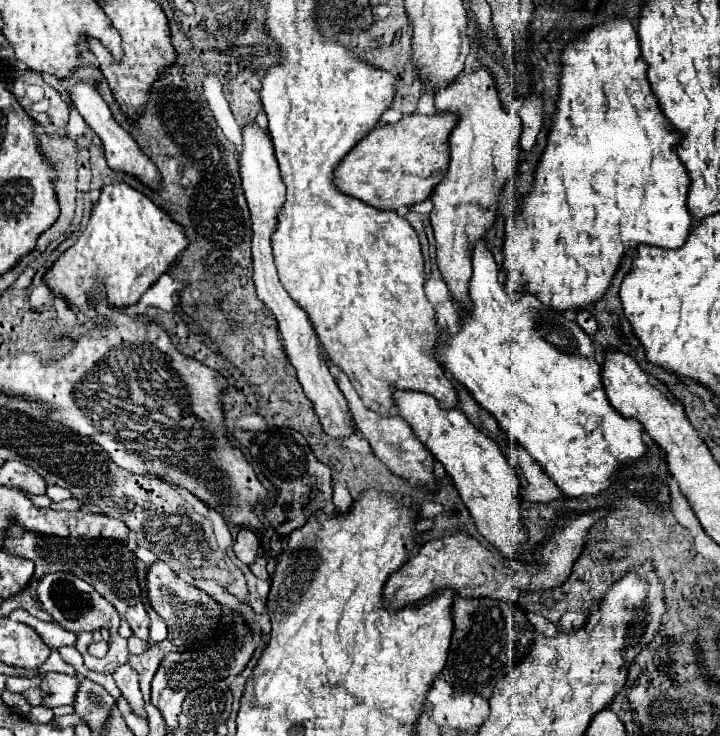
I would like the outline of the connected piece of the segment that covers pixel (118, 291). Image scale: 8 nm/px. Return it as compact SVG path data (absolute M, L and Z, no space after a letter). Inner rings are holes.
M112 182L102 188L86 230L78 236L74 246L60 254L60 258L44 274L44 282L94 320L96 314L86 312L90 306L86 292L92 290L98 278L106 286L108 302L112 306L132 306L170 268L186 246L188 238L184 228L174 222L164 208L156 206L146 194L130 184Z

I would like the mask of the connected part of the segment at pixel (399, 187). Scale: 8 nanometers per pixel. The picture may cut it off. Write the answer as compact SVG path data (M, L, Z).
M436 112L430 116L410 114L396 124L376 126L364 140L360 140L336 168L336 186L348 196L354 196L374 208L398 210L400 206L414 206L430 198L432 188L448 168L450 150L448 138L458 124L458 112Z

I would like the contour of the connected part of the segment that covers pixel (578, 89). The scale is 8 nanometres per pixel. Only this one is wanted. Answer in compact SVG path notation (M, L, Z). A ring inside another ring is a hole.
M614 16L602 24L604 28L592 28L584 32L582 38L570 40L564 50L562 50L562 74L560 74L560 90L558 90L558 100L556 100L556 112L552 116L552 124L548 130L548 144L546 150L534 170L534 180L532 180L532 190L520 198L514 224L510 228L510 238L506 238L504 244L504 270L508 274L506 286L510 294L516 290L526 290L530 294L536 294L540 302L550 304L554 310L562 312L568 308L588 308L590 302L596 302L598 298L604 296L606 288L612 282L612 276L620 264L622 254L628 248L634 248L638 244L652 244L660 248L678 248L684 244L690 226L692 226L692 216L690 210L686 208L686 196L688 196L688 186L690 178L684 168L684 164L678 160L676 148L682 140L682 134L674 130L674 126L664 118L662 110L658 108L658 102L650 90L648 78L646 78L646 62L640 58L640 46L638 46L638 32L634 30L632 22L626 16Z

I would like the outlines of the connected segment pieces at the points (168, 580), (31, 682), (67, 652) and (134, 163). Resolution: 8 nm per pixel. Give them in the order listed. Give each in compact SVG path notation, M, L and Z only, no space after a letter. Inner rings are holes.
M156 562L148 570L148 596L150 606L168 624L168 640L180 648L206 638L214 628L218 628L222 620L222 606L216 600L212 600L206 592L180 580L176 572L164 562Z
M40 676L36 678L8 678L6 680L6 686L12 690L12 692L24 692L32 686L38 686L40 684Z
M62 646L62 648L58 648L58 652L60 652L60 656L64 658L64 662L68 662L70 666L74 666L74 668L76 668L76 672L78 672L80 676L84 676L84 662L82 662L82 654L80 654L74 646Z
M86 80L76 82L72 86L72 90L70 90L70 102L80 112L80 116L86 120L86 124L100 136L102 146L104 146L104 154L106 154L106 160L108 160L108 166L114 168L114 170L120 170L120 172L128 172L128 174L140 178L150 188L156 188L156 182L160 182L160 174L156 172L156 166L146 158L146 154L142 154L142 150L138 148L134 138L124 128L118 126L118 122L114 120L108 104L102 100L102 96L94 88L94 84L90 84Z

